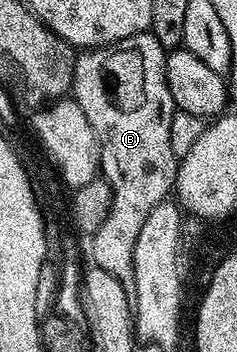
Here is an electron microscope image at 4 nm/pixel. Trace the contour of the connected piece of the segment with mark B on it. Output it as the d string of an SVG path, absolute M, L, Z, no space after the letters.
M151 30L131 35L121 43L110 43L107 47L84 49L76 56L74 81L71 98L86 113L86 121L94 129L96 139L100 142L100 171L103 178L112 186L112 204L106 221L91 236L92 260L97 267L106 269L122 285L126 297L135 301L138 289L134 285L134 245L138 241L138 232L146 222L146 217L154 205L165 202L173 194L176 186L176 168L178 160L174 149L170 149L170 121L173 105L170 89L166 85L164 60L166 49L154 37Z

